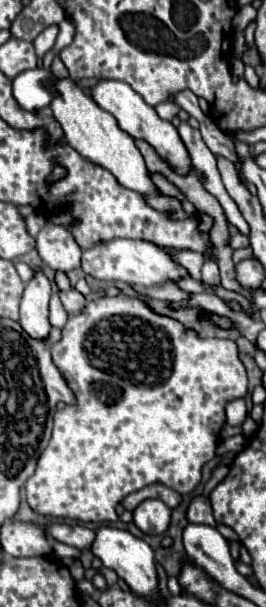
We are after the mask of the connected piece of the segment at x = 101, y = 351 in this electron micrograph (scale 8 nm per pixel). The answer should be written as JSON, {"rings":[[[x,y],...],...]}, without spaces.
{"rings":[[[117,295],[117,297],[101,297],[101,299],[87,303],[81,313],[69,317],[67,325],[61,329],[61,341],[51,347],[51,355],[53,355],[53,363],[61,371],[69,389],[73,389],[75,405],[67,405],[67,407],[55,411],[53,415],[53,437],[51,437],[47,449],[41,453],[33,477],[29,477],[25,483],[29,507],[39,515],[51,515],[51,517],[61,517],[61,519],[79,519],[79,521],[87,521],[87,523],[117,521],[119,519],[115,513],[117,503],[121,503],[121,499],[127,497],[129,493],[139,491],[151,483],[167,485],[181,495],[191,493],[201,481],[203,465],[215,457],[219,433],[225,425],[225,405],[233,399],[241,399],[247,395],[247,373],[245,373],[245,367],[239,359],[239,351],[237,351],[235,341],[201,339],[193,331],[183,329],[183,325],[177,323],[175,319],[155,315],[137,297]]]}

